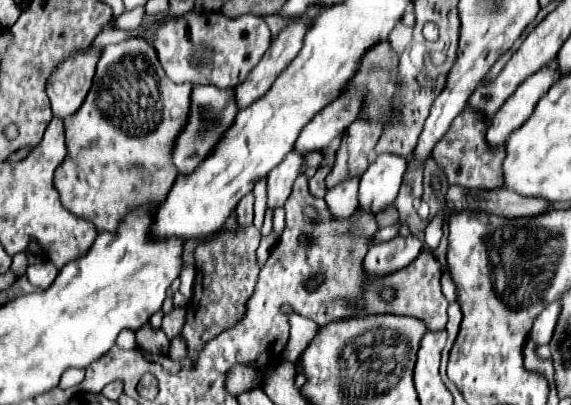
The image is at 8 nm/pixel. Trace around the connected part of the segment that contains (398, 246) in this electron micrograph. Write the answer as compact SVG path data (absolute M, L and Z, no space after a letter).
M397 236L389 242L373 244L363 260L363 272L367 278L381 278L411 264L421 254L423 242L417 236Z

